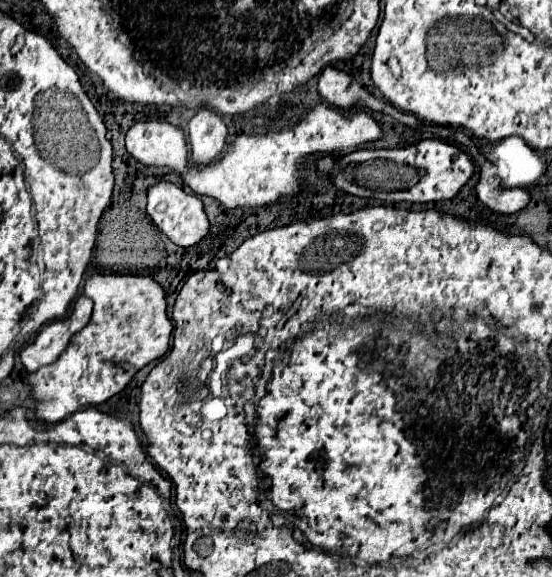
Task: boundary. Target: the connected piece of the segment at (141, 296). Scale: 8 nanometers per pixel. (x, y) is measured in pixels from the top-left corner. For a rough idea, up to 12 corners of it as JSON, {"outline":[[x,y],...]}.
{"outline":[[92,275],[90,323],[28,377],[36,417],[120,393],[168,351],[164,289]]}

